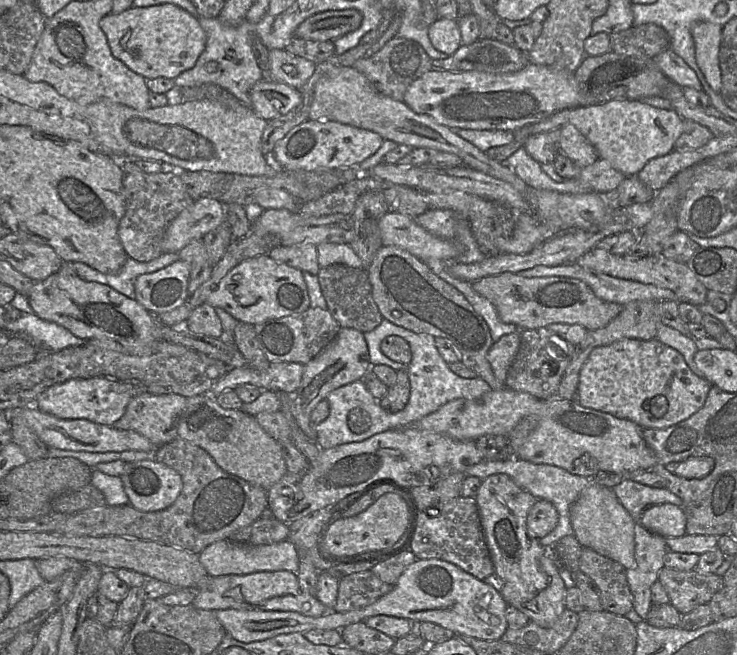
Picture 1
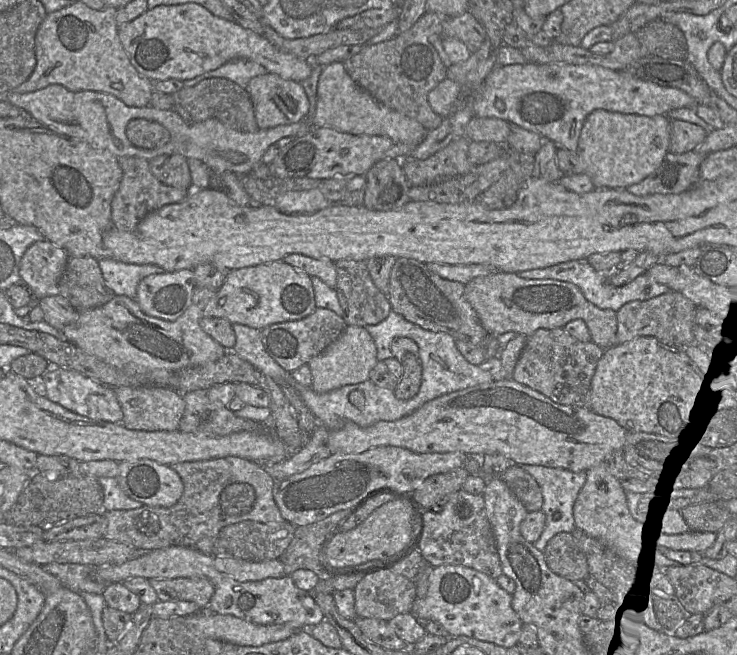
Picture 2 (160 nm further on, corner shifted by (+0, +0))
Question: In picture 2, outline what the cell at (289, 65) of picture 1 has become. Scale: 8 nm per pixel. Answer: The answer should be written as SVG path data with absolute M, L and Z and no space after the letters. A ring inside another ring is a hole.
M195 3L161 5L147 10L133 21L119 26L118 35L132 65L151 81L190 80L215 70L231 60L243 58L259 63L269 73L300 83L311 75L314 64L277 49L265 36L243 28L234 20L217 17Z

